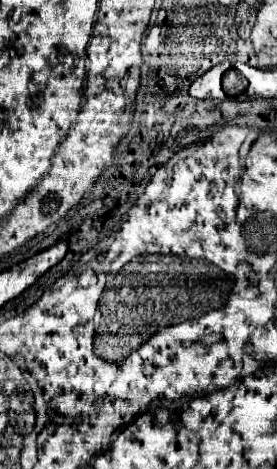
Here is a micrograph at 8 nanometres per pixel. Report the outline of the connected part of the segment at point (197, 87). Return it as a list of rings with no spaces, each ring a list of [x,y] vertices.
[[[222,62],[197,78],[189,87],[189,94],[197,99],[226,99],[222,79],[227,70],[232,67],[230,62]]]

